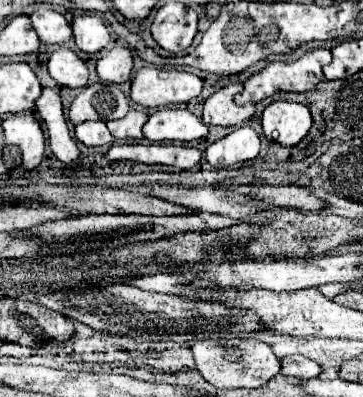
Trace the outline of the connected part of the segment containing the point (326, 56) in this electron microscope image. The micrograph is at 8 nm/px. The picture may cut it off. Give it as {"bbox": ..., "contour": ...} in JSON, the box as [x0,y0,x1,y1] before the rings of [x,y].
{"bbox":[234,50,332,104],"contour":[[[314,50],[314,52],[306,54],[304,58],[300,58],[300,60],[296,60],[296,62],[288,62],[288,64],[284,64],[284,62],[272,62],[272,64],[268,64],[262,72],[250,76],[250,78],[244,82],[244,90],[242,90],[238,96],[234,96],[234,102],[236,102],[236,104],[248,104],[248,102],[258,104],[258,102],[270,98],[270,96],[276,94],[276,92],[308,92],[308,90],[312,90],[318,82],[324,80],[322,68],[324,68],[326,64],[330,64],[330,62],[332,62],[330,50]]]}

